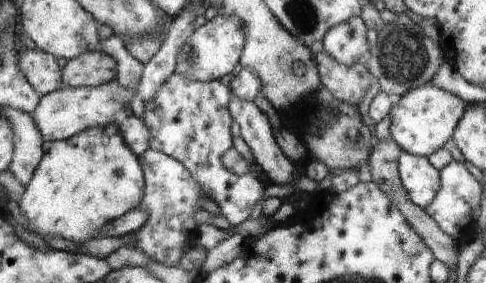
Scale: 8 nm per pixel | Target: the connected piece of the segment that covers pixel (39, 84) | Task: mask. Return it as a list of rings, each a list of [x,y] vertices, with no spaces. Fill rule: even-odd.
[[[25,49],[18,61],[19,67],[40,95],[60,90],[60,67],[53,55],[44,50]]]

